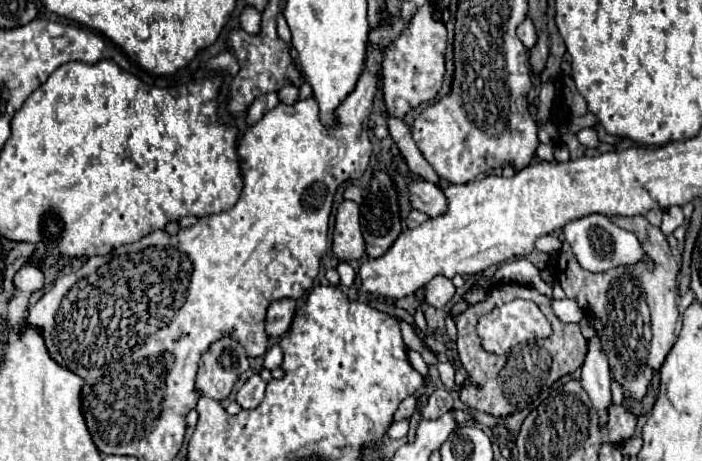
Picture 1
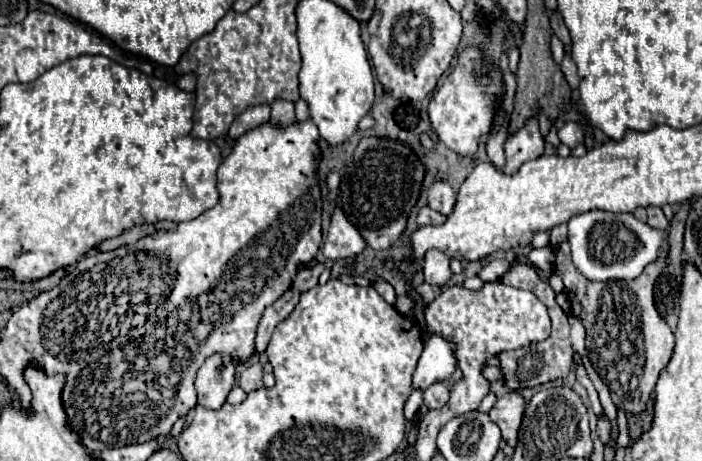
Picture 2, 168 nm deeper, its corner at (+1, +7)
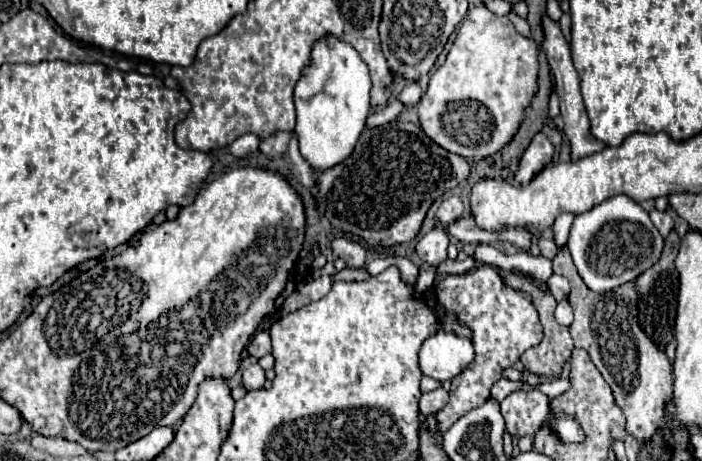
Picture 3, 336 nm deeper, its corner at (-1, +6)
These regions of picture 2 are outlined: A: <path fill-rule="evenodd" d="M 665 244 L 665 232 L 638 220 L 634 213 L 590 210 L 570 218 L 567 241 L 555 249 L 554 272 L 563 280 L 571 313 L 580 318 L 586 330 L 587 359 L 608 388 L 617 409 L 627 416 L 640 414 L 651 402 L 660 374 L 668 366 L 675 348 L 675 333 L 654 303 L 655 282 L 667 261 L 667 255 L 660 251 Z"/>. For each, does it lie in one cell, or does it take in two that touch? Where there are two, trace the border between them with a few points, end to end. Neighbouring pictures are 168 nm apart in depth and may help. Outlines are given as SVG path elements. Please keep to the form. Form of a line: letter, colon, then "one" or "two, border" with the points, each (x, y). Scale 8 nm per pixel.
A: two, border (567, 240), (571, 261), (576, 270), (587, 279), (594, 281), (634, 278), (662, 253)

